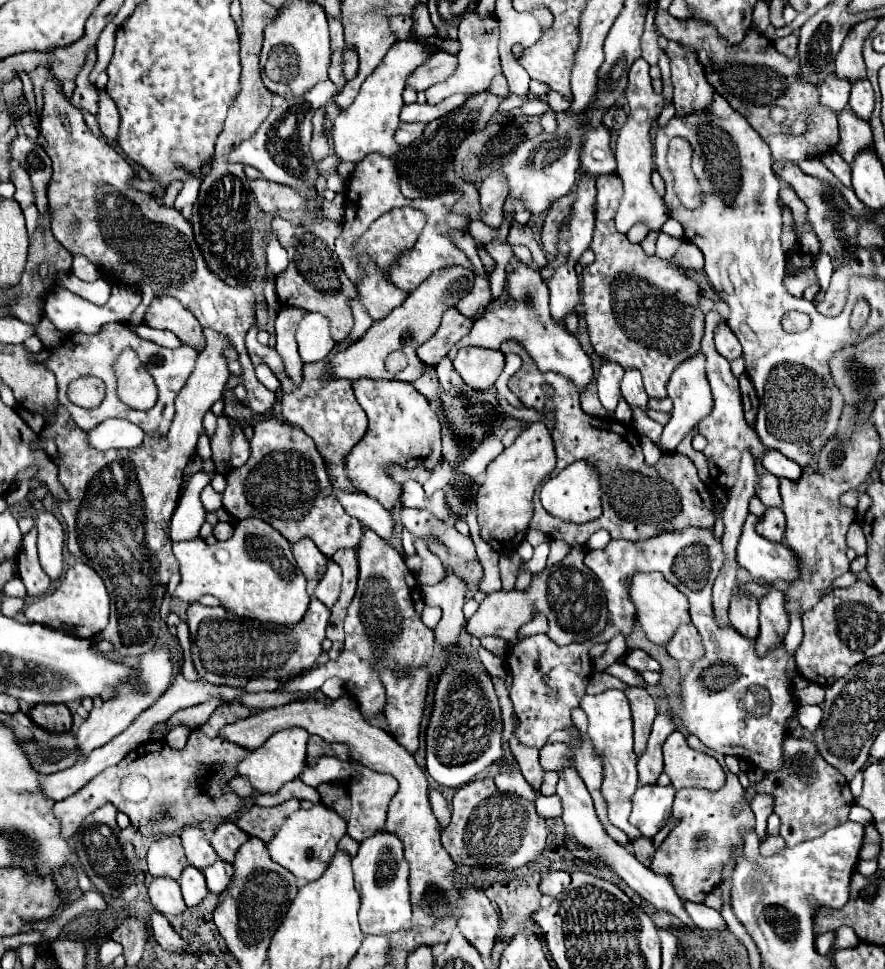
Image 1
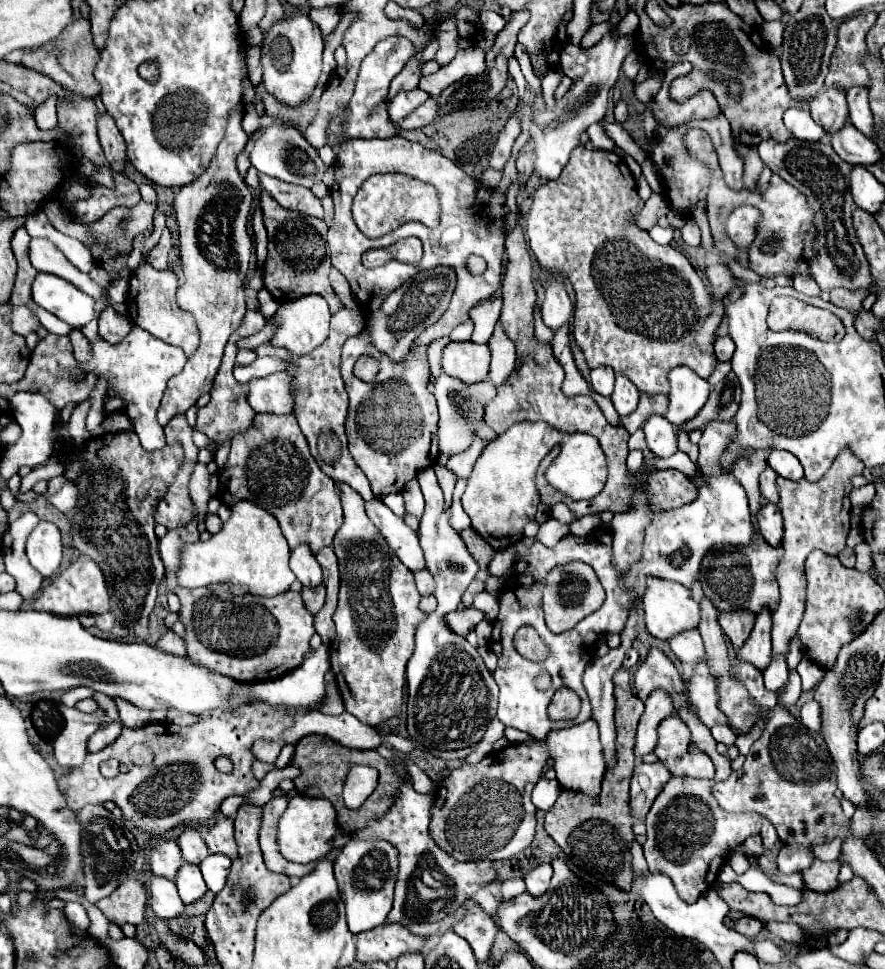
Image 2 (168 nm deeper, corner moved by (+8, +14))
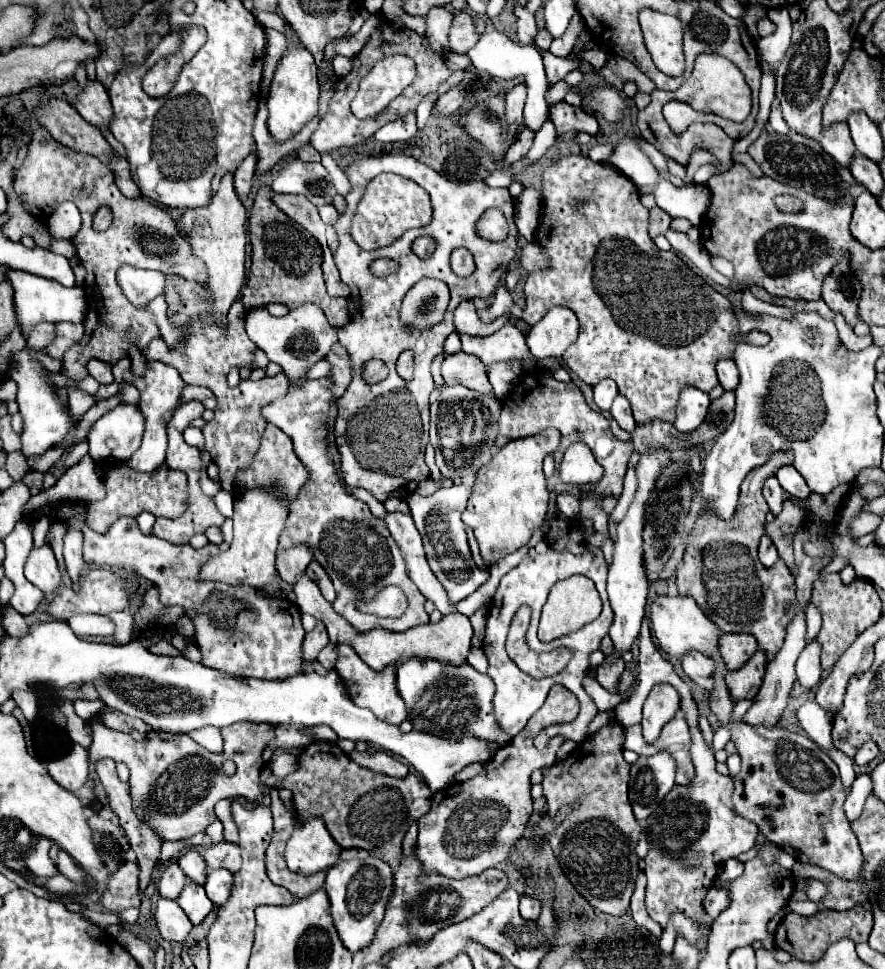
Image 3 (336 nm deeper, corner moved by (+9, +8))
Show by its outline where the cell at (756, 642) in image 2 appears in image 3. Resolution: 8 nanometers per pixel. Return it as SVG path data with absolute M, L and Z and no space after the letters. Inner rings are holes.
M758 648L742 668L726 674L726 684L730 688L732 698L734 700L754 698L758 694L758 688L762 686L764 672L766 672L766 652Z

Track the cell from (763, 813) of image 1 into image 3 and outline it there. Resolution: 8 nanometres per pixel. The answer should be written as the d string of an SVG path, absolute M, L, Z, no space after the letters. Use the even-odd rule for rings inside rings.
M720 882L714 884L710 888L710 892L704 898L704 910L708 916L716 918L722 910L726 910L726 906L730 906L730 890L728 890L728 882Z

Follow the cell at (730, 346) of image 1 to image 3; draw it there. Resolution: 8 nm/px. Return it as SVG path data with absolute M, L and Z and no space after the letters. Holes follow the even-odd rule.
M732 358L718 360L716 372L718 372L718 380L724 386L724 390L734 390L736 388L736 384L738 384L738 368L736 368Z

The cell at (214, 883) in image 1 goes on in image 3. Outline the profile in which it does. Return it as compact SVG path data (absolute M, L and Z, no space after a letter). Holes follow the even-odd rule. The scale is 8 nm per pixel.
M212 868L208 870L208 876L206 876L206 894L208 898L216 904L216 906L222 906L230 894L230 888L232 888L232 872L224 870L224 868Z

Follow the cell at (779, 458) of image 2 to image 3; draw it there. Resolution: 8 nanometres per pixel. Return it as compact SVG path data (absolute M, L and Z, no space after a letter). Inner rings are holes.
M792 464L782 466L782 468L778 470L776 478L778 478L778 482L782 484L782 488L784 488L784 490L786 490L790 496L796 496L796 498L800 498L800 500L808 498L810 488L806 486L804 478L800 476L800 472L798 472L798 470L796 470Z

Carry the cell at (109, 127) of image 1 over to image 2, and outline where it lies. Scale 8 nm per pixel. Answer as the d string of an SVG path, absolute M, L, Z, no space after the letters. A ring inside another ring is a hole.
M105 114L97 120L97 130L99 130L99 140L103 146L105 158L111 164L111 170L123 174L125 162L127 162L127 148L125 148L123 136L119 134L119 130L117 130L115 122L109 118L109 114Z

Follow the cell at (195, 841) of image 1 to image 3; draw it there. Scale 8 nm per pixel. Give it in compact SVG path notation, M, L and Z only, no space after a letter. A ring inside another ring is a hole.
M186 848L182 852L182 856L178 858L178 864L180 864L180 868L184 870L184 874L190 880L194 880L198 884L204 884L208 864L206 864L206 860L202 860L202 856L200 856L200 852L196 848Z

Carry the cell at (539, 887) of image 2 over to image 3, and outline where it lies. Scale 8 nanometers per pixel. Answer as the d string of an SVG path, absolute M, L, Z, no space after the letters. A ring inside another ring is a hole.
M522 896L520 898L520 914L526 920L536 920L540 916L542 910L542 902L536 896Z

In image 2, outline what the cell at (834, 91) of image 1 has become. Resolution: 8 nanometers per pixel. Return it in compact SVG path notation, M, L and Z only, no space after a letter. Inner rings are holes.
M821 90L819 98L813 98L809 102L809 112L813 120L823 126L827 134L833 134L845 126L849 120L849 108L845 94L839 94L839 90Z

